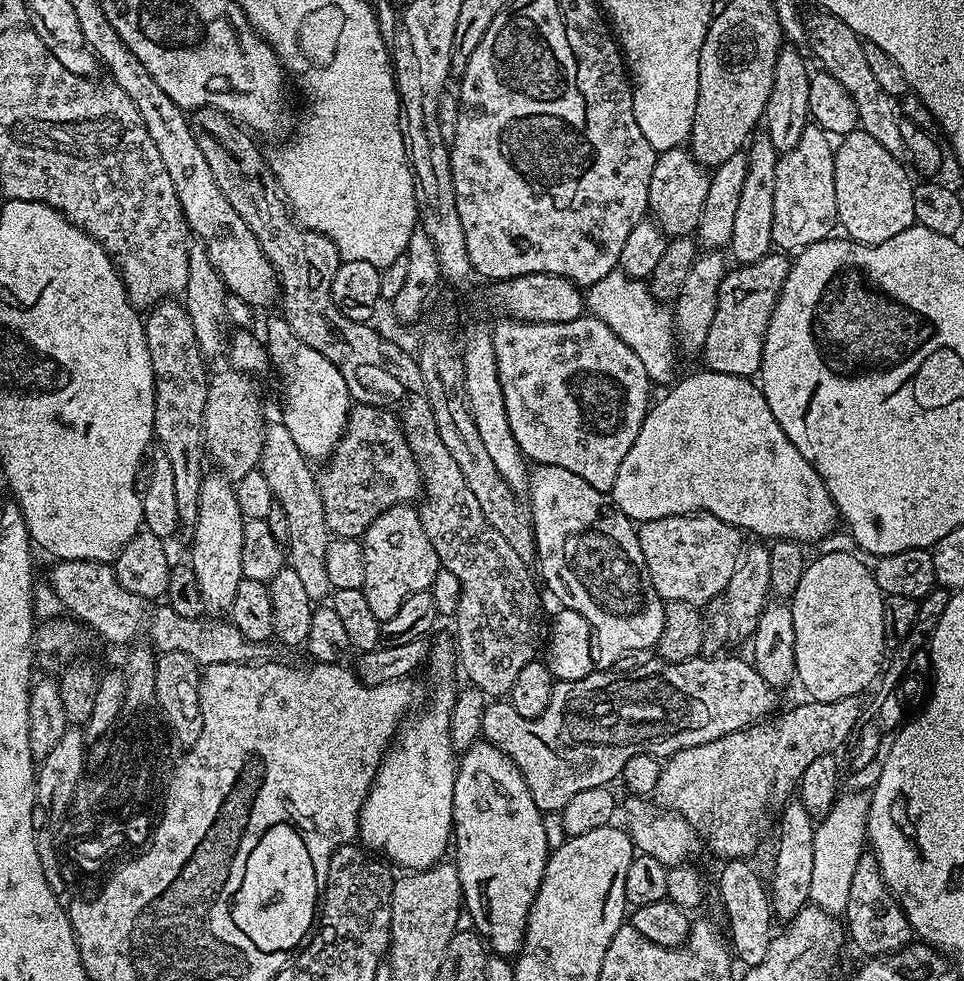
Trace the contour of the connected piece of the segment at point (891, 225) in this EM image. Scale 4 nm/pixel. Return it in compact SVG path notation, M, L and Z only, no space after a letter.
M862 131L848 133L835 145L834 151L834 198L836 199L836 218L839 227L845 228L847 235L859 244L881 244L894 234L902 234L902 230L911 228L916 223L914 218L914 198L912 189L914 180L908 177L909 169L897 157L886 150L886 146L870 138L870 134Z

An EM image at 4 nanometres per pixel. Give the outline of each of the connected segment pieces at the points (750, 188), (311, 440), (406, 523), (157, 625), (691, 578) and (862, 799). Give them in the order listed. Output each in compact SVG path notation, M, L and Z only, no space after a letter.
M760 130L749 139L746 145L748 165L742 178L742 186L738 194L738 210L734 213L734 230L730 241L732 256L737 265L753 264L769 255L773 247L773 192L774 170L778 153L768 137L767 131Z
M272 316L267 320L264 341L269 363L273 371L276 370L282 386L281 423L289 430L304 456L310 460L327 459L340 441L352 405L345 379L318 350L301 342L293 332L291 321L285 317Z
M411 503L395 504L385 512L379 512L365 530L364 545L364 586L366 598L374 618L389 620L406 602L406 598L415 592L431 589L434 574L441 569L438 554L430 546L430 538L424 536L420 525L420 513Z
M162 606L152 616L148 624L148 632L152 635L151 647L157 653L161 652L185 652L190 654L201 666L209 664L221 664L222 662L234 662L235 664L247 664L263 657L264 644L250 642L231 622L224 618L216 618L209 628L203 628L199 619L183 617L175 613L169 606Z
M703 510L650 520L641 523L638 531L642 558L646 562L648 577L661 600L677 600L693 606L707 605L710 600L723 592L725 586L730 582L730 578L734 578L737 568L740 567L742 553L746 548L743 540L745 537L742 535L741 529L734 527L733 524L722 522L722 518L712 516Z
M846 790L837 797L830 816L815 827L813 877L809 901L835 916L843 915L849 904L850 883L866 844L867 816L871 804L867 791Z

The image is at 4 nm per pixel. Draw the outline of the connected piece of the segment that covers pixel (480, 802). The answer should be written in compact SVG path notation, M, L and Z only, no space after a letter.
M481 738L470 745L459 757L454 782L452 831L454 833L454 863L460 879L460 895L466 916L472 919L471 927L486 941L487 947L497 956L515 957L524 945L524 927L530 908L542 886L548 865L550 843L548 828L544 825L545 813L534 802L526 786L520 767L501 750L499 744Z

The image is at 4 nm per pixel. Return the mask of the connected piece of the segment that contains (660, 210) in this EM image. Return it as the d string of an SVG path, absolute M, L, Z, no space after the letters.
M683 147L671 148L659 153L654 166L654 174L650 174L650 194L648 195L648 212L655 220L656 227L665 237L692 236L702 216L702 205L708 193L709 173L692 158L691 151Z

